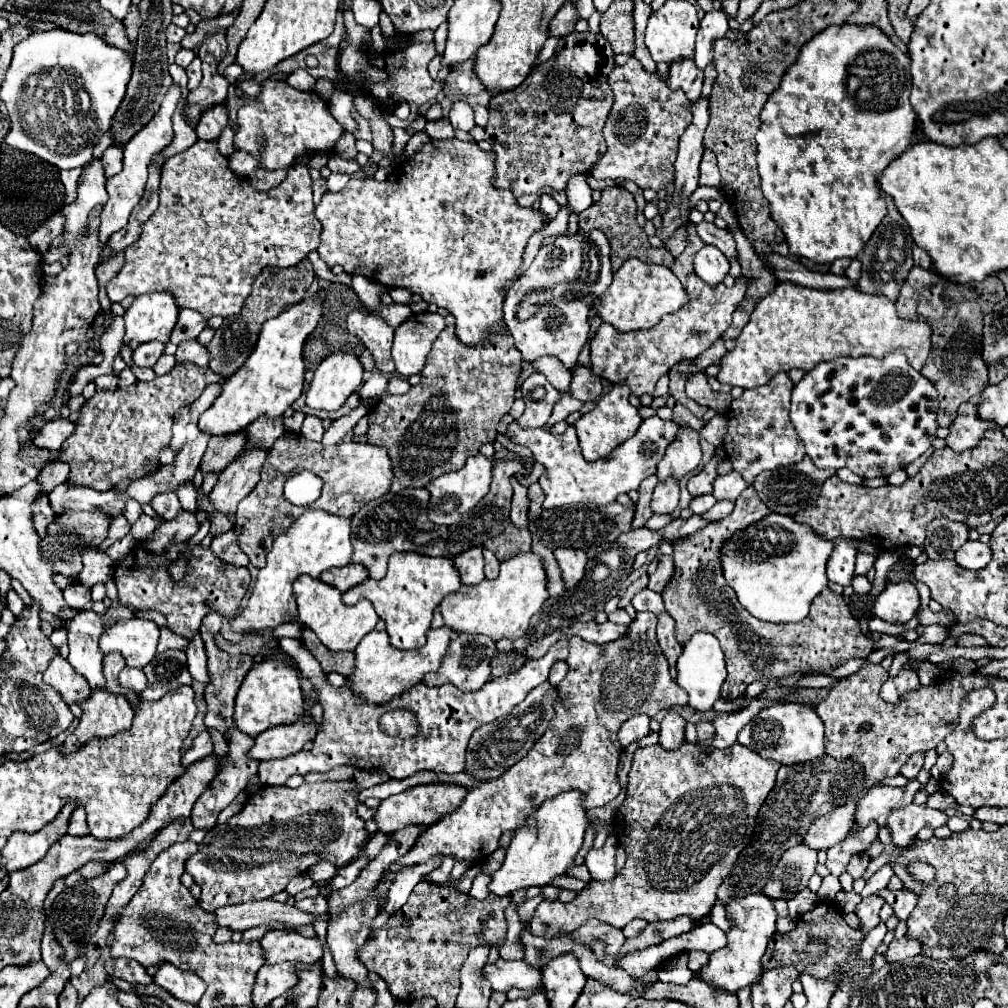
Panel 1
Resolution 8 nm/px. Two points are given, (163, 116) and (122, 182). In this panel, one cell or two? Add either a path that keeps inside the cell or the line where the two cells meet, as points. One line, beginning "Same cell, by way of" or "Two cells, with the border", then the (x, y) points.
Same cell, by way of (144, 151)

